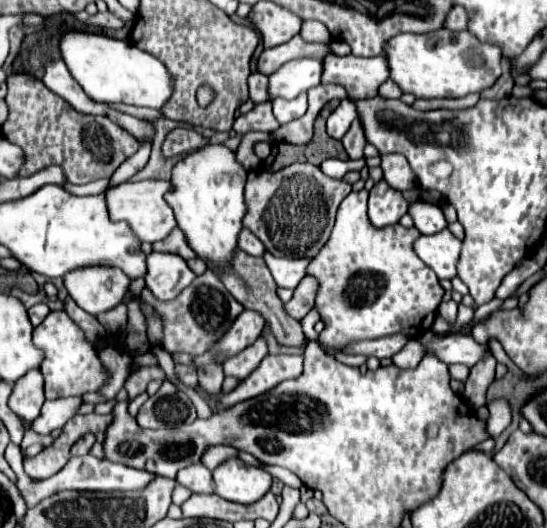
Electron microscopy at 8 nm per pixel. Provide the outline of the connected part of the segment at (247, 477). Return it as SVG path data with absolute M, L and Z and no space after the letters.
M226 459L212 471L214 493L234 503L254 503L272 485L272 475L244 463L242 459Z

